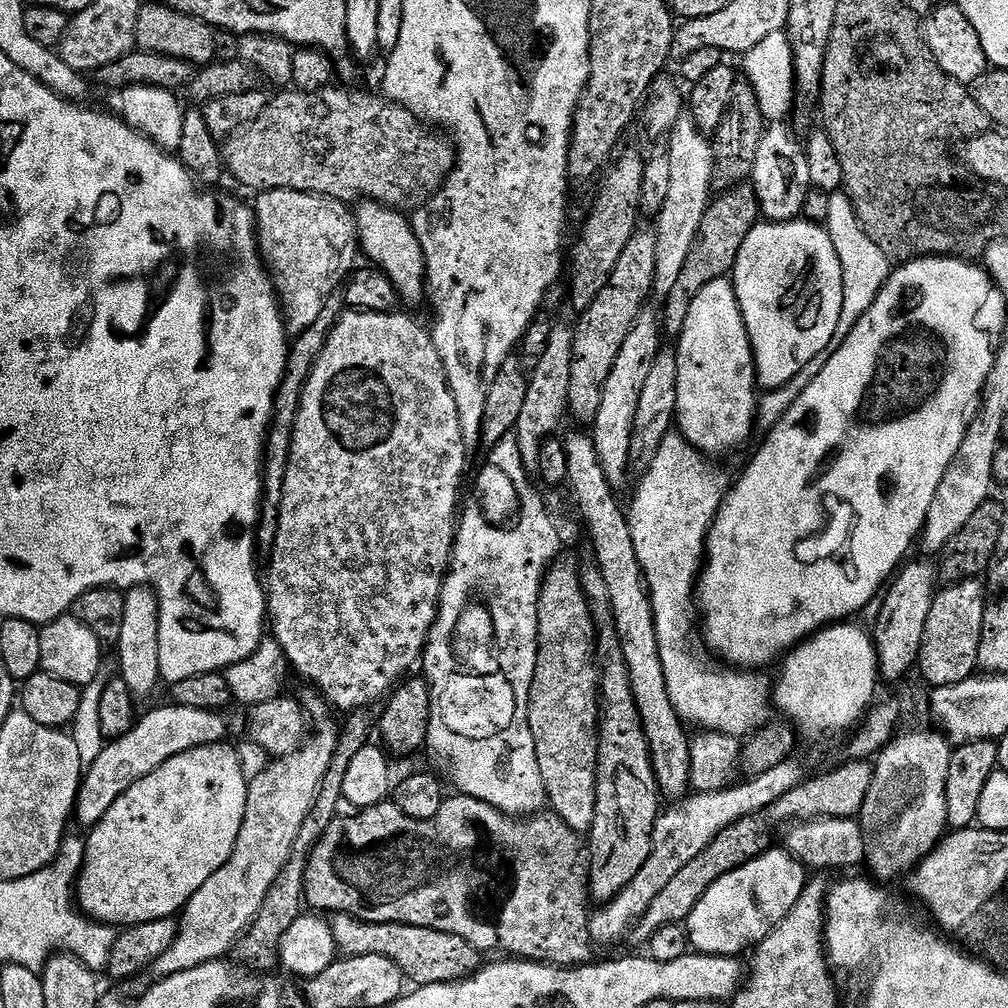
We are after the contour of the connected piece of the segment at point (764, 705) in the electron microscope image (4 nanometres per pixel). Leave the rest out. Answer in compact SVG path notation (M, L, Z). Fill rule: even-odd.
M679 431L669 432L666 438L662 438L662 446L658 446L654 462L650 462L650 466L639 477L640 485L632 500L632 509L629 507L626 515L630 538L634 538L634 551L638 554L644 581L648 583L648 596L652 599L654 630L658 634L658 650L662 658L662 670L666 674L666 690L670 690L670 702L674 710L689 725L701 724L699 727L704 730L744 738L769 722L768 704L770 708L774 700L773 681L768 681L763 676L765 673L760 670L744 671L725 666L713 659L699 643L696 645L692 641L692 627L698 624L698 605L694 593L702 571L702 561L706 556L708 532L730 488L727 474L715 468L708 460L711 459L695 448L685 436L681 436Z

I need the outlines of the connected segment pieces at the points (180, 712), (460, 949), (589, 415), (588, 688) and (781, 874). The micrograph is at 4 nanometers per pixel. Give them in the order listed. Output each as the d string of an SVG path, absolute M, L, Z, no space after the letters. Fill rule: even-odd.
M194 706L167 707L152 708L145 716L143 713L125 736L105 743L103 745L105 748L97 754L96 761L93 764L91 761L87 765L80 782L80 792L76 796L74 816L77 821L80 819L82 823L88 824L87 826L94 826L104 817L106 810L110 810L110 806L114 806L114 802L118 802L118 798L122 794L126 794L126 790L130 790L130 786L134 786L134 782L146 778L151 772L158 770L158 766L162 766L170 758L174 758L186 750L218 744L229 739L228 724L223 720L225 717L221 713L211 712L210 710L194 710Z
M336 914L331 917L332 933L336 947L345 957L385 956L395 962L413 985L447 984L463 980L479 971L481 953L456 934L442 930L430 930L426 926L409 924L371 924L357 916Z
M637 230L626 244L625 250L619 255L618 264L614 267L614 272L610 276L609 282L603 287L602 292L590 302L590 306L584 312L579 313L577 324L574 324L574 331L572 333L572 361L570 362L570 394L568 395L568 410L571 419L576 419L580 426L590 426L598 418L598 406L602 403L602 390L606 386L606 378L610 378L610 369L614 367L614 358L618 358L618 350L622 350L622 342L626 342L626 334L630 334L630 326L634 326L634 322L638 318L638 314L645 311L646 304L644 299L647 296L653 295L652 283L656 281L656 271L654 270L654 250L656 249L656 233L655 231Z
M560 558L549 567L544 574L544 581L540 587L538 598L538 658L534 671L533 686L530 687L528 704L528 721L530 722L530 734L534 734L534 746L538 754L538 770L542 770L542 782L546 786L548 804L551 811L561 816L577 834L584 834L591 829L594 822L594 810L596 809L596 759L598 758L598 742L600 733L598 731L598 717L601 705L598 703L598 661L596 659L596 624L592 621L592 611L586 602L586 594L582 590L580 581L580 570L577 561L564 560Z
M777 846L754 857L750 862L722 874L702 894L686 921L689 945L705 956L735 956L761 944L794 910L810 876L800 861L783 847ZM773 851L773 852L772 852ZM748 948L748 949L747 949Z

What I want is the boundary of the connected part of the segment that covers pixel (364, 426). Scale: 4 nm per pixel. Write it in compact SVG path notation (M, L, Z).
M355 310L345 311L340 321L334 326L314 370L304 387L302 394L302 406L298 410L298 422L294 426L294 446L290 446L290 466L286 470L286 491L282 493L282 506L280 507L280 521L278 522L278 538L272 547L272 554L267 561L268 576L266 572L266 616L270 621L271 635L280 644L284 652L284 659L304 680L313 684L315 691L323 696L329 705L336 708L348 708L347 710L364 710L375 700L383 701L409 675L412 667L417 667L418 661L423 657L424 648L428 644L428 636L436 624L436 617L440 610L440 592L444 588L444 577L447 576L452 562L452 548L456 545L456 530L458 527L458 508L456 503L460 500L460 479L464 476L464 463L468 460L468 452L464 449L466 437L462 430L462 422L458 418L458 402L454 402L454 394L448 385L446 370L442 358L432 341L431 331L425 329L416 320L403 316L400 310L391 312L357 312Z

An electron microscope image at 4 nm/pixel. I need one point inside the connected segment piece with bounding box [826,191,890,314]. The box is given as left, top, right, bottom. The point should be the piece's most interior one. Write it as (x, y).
(865, 269)

